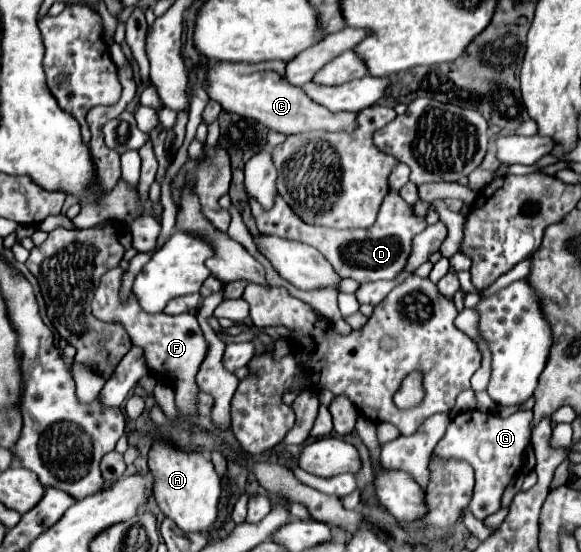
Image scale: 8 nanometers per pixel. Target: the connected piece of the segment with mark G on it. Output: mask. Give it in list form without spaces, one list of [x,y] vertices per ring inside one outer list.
[[[470,410],[458,414],[448,430],[446,436],[436,444],[432,456],[444,458],[444,460],[464,460],[474,468],[476,474],[476,486],[472,494],[472,506],[468,504],[468,510],[478,520],[486,520],[490,514],[500,510],[504,488],[512,482],[512,478],[518,474],[520,468],[524,468],[524,450],[530,442],[530,420],[532,412],[514,412],[508,418],[498,418],[490,412]]]

